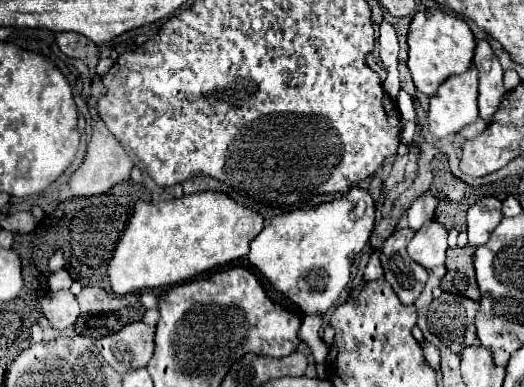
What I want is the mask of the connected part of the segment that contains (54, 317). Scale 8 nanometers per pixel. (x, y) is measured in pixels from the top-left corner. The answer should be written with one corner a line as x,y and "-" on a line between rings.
69,289
51,291
41,301
41,311
49,319
49,323
57,329
71,327
79,317
79,303

